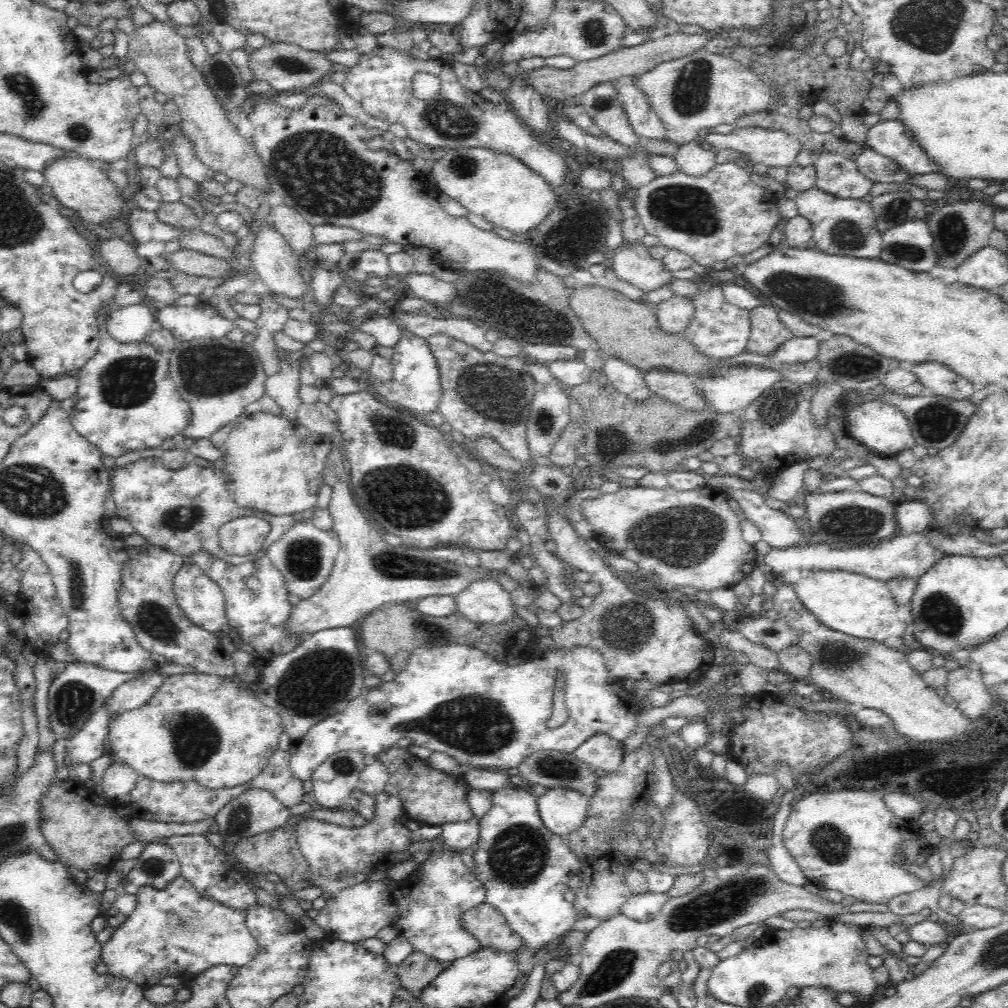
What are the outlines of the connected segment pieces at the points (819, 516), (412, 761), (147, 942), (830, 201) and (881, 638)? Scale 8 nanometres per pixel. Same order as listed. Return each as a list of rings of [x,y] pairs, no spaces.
[[[848,490],[838,492],[806,492],[803,517],[808,522],[812,533],[810,543],[827,545],[834,550],[847,550],[862,547],[880,540],[891,540],[896,536],[896,505],[890,504],[886,498],[866,494],[864,492],[849,493]]]
[[[390,748],[377,758],[388,771],[385,784],[386,793],[394,794],[402,799],[404,812],[408,818],[416,819],[423,824],[442,825],[446,822],[464,822],[472,813],[468,804],[469,786],[461,775],[457,777],[446,774],[426,762],[420,762],[408,748]]]
[[[182,876],[160,889],[144,886],[135,896],[136,909],[126,922],[114,929],[112,937],[102,944],[100,950],[100,969],[112,976],[147,988],[160,984],[166,976],[198,975],[220,965],[242,968],[258,955],[257,941],[246,924],[247,910],[220,904],[210,896],[199,894]]]
[[[815,186],[798,194],[795,198],[798,207],[798,215],[805,218],[811,226],[811,240],[814,249],[830,255],[846,255],[854,258],[874,259],[881,253],[881,232],[875,225],[875,217],[871,204],[861,199],[840,198],[836,195],[824,192]]]
[[[803,570],[793,587],[802,604],[823,625],[838,632],[882,643],[899,640],[907,626],[896,615],[899,604],[885,581],[847,570]]]

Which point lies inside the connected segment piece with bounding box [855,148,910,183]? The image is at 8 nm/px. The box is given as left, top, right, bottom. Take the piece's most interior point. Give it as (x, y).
(878, 168)

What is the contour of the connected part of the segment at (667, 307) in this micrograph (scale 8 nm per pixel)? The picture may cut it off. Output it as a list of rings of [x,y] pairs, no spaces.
[[[672,295],[654,309],[657,325],[664,334],[683,335],[694,314],[692,303],[682,295]]]

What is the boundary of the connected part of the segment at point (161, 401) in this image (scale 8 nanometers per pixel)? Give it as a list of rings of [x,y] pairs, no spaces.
[[[118,284],[111,301],[97,310],[100,336],[98,352],[82,370],[74,374],[78,379],[78,391],[74,396],[75,410],[71,416],[71,424],[91,445],[98,447],[102,454],[115,458],[130,451],[160,447],[166,438],[182,434],[192,416],[190,406],[178,393],[177,386],[170,376],[168,356],[154,350],[154,347],[146,341],[141,342],[140,345],[137,342],[127,345],[115,341],[107,331],[106,324],[114,310],[144,301],[142,288],[134,290],[134,286],[130,284]]]

